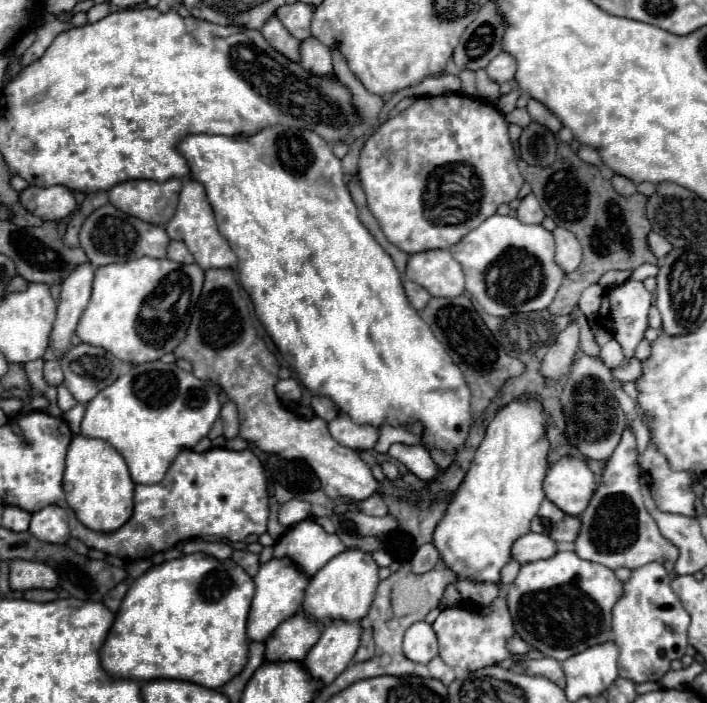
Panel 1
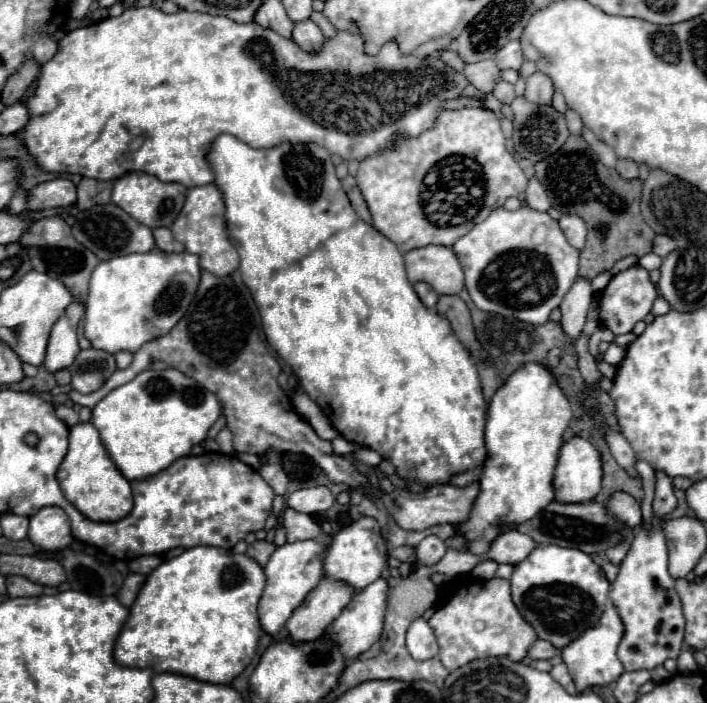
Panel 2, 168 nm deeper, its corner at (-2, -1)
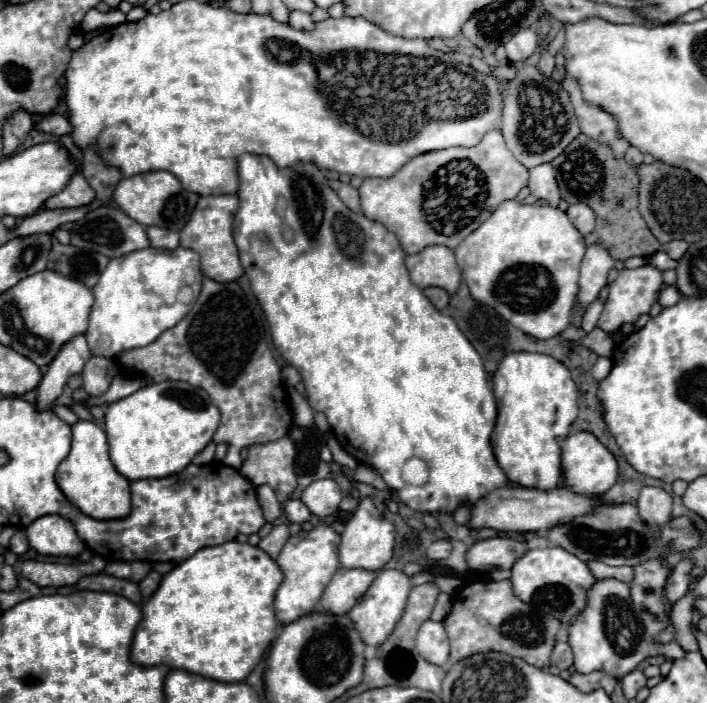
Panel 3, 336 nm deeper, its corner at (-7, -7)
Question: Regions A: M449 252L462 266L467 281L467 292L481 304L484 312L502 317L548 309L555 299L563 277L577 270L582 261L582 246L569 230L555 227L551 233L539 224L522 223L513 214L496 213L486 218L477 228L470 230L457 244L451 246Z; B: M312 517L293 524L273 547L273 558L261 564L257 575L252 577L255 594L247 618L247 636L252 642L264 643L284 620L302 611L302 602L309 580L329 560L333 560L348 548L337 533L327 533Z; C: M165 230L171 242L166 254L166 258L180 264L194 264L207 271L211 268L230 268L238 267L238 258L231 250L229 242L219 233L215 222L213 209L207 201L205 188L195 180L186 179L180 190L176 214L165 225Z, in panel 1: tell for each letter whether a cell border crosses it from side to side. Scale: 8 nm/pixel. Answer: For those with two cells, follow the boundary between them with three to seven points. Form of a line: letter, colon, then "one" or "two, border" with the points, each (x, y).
A: two, border (553, 233), (553, 258), (565, 274)
B: two, border (273, 558), (287, 557), (309, 579)
C: two, border (171, 241), (173, 239), (182, 241), (195, 262)

